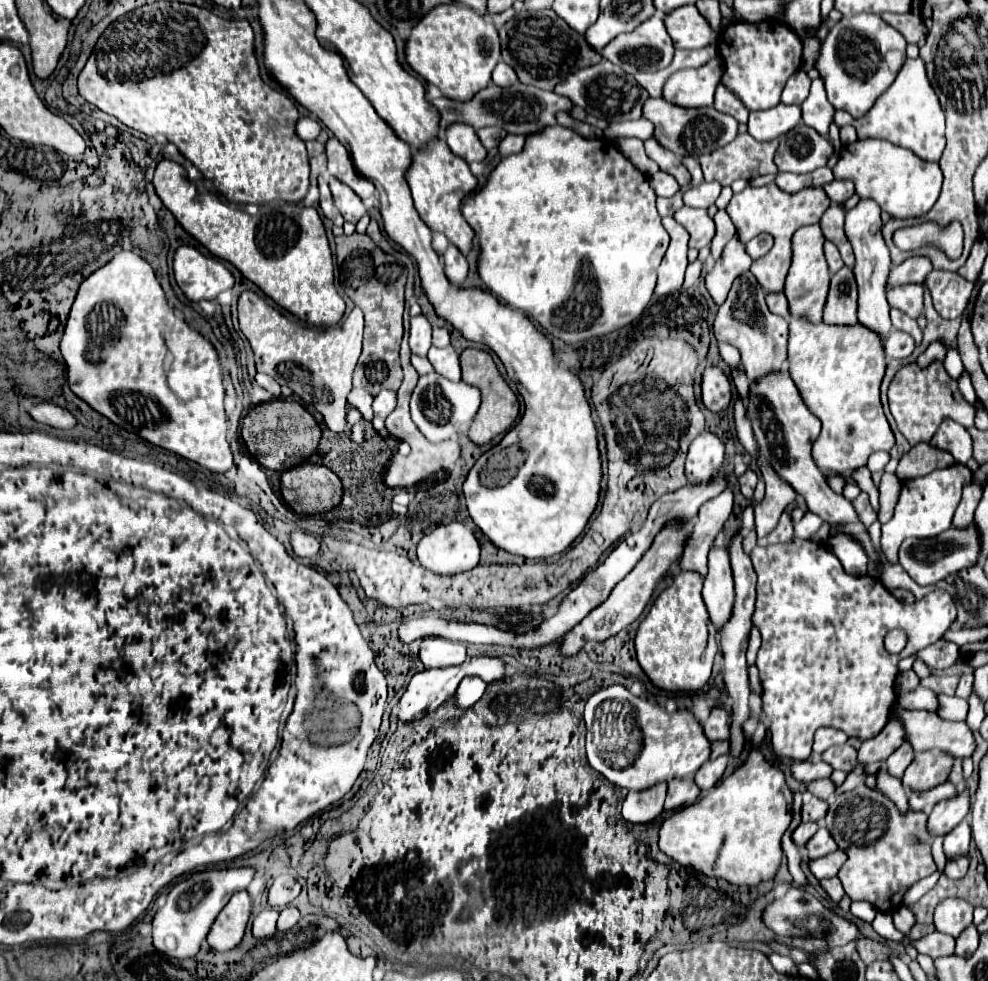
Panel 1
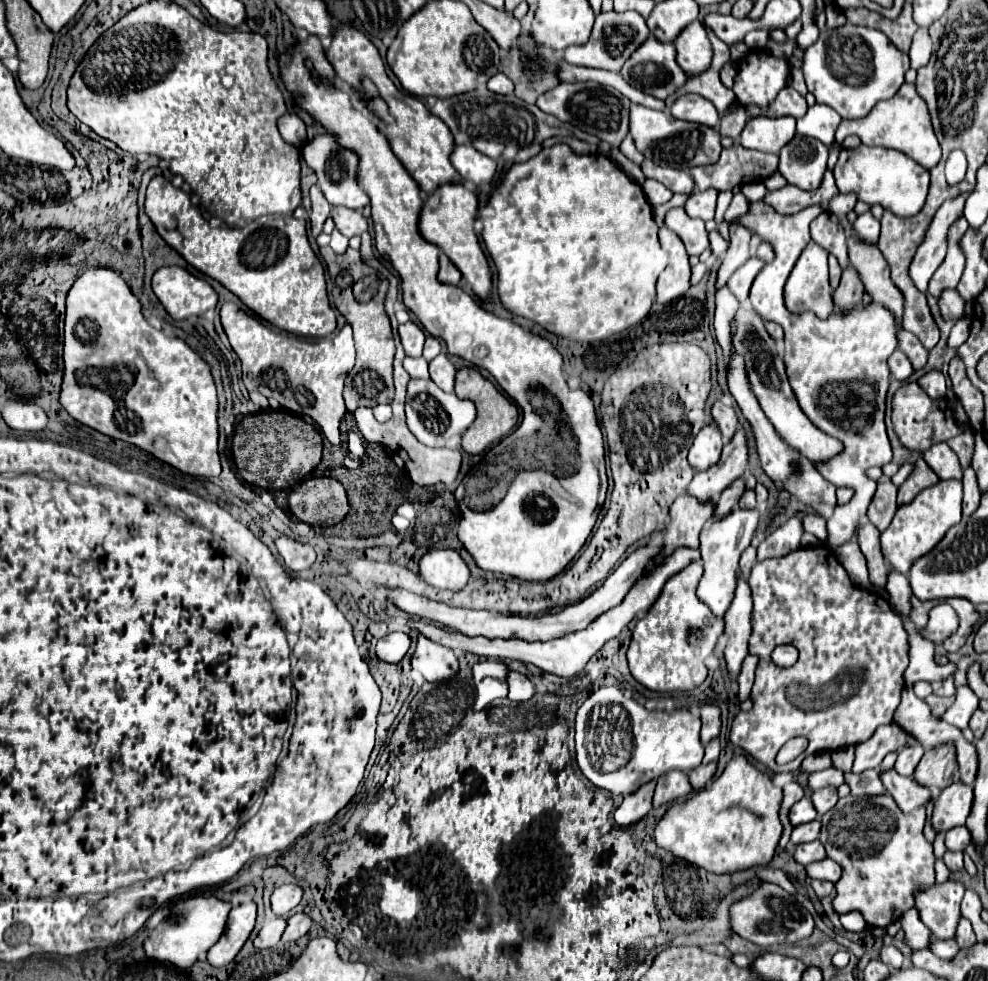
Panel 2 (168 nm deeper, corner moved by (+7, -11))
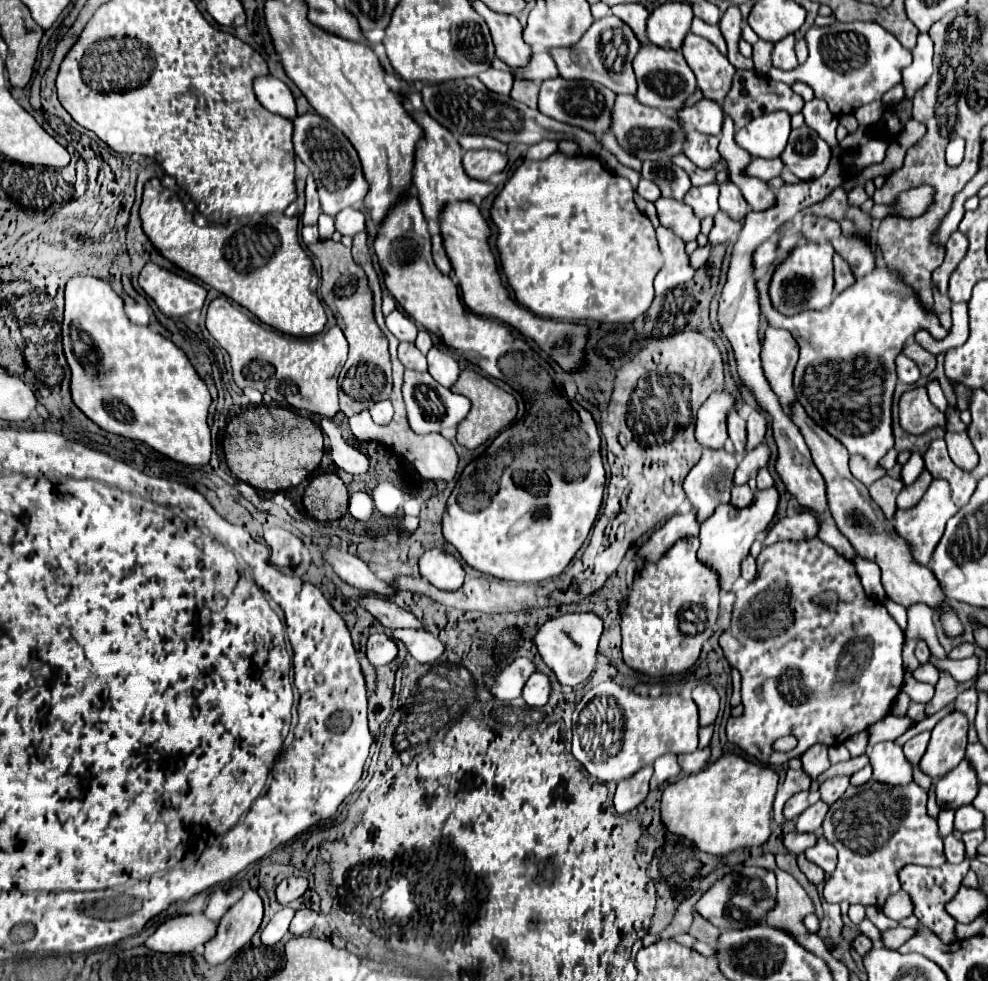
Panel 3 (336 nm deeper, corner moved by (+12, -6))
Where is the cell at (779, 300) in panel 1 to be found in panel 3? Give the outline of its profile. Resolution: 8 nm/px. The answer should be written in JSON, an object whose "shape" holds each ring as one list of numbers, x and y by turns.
{"shape":[[768,327,762,343,762,367,768,377,772,391,780,397,780,405,794,401,792,371,798,361,798,343,784,329]]}

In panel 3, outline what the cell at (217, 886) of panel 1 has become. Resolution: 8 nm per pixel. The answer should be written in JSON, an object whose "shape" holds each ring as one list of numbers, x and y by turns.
{"shape":[[186,913,166,919,146,939,146,947,158,953,192,953,202,947,212,935,216,935,218,923,204,913]]}

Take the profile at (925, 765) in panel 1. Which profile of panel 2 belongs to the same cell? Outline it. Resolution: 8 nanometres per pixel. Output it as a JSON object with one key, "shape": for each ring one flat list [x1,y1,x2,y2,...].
{"shape":[[935,746,933,750,927,750,913,774,915,780,931,792,941,792,959,772,955,756,953,746]]}

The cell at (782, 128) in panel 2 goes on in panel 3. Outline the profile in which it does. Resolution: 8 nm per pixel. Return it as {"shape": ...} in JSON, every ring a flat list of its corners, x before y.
{"shape":[[784,111,752,119,736,133,736,143,752,157,774,159,782,153,790,135,790,115]]}

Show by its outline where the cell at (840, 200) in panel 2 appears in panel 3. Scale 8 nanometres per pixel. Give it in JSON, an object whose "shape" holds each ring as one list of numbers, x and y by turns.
{"shape":[[858,185,858,187,852,187,848,191,848,205,854,205,854,207,860,207,864,201,868,199,868,195,864,193,864,187]]}

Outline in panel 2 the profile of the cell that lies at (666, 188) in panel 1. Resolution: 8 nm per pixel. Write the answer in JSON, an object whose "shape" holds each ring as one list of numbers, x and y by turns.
{"shape":[[645,180,643,192,645,192,645,196,647,196,647,200,649,200,651,206,665,204,665,202,669,202,671,196,673,196,673,192,667,190,667,188,665,188,661,182,657,182,657,180]]}

